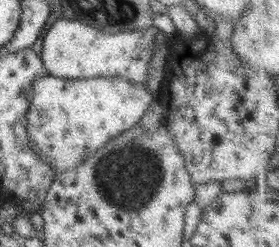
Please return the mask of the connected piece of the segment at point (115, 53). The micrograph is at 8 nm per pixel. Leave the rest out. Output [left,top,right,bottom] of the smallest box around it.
[42,20,156,85]

